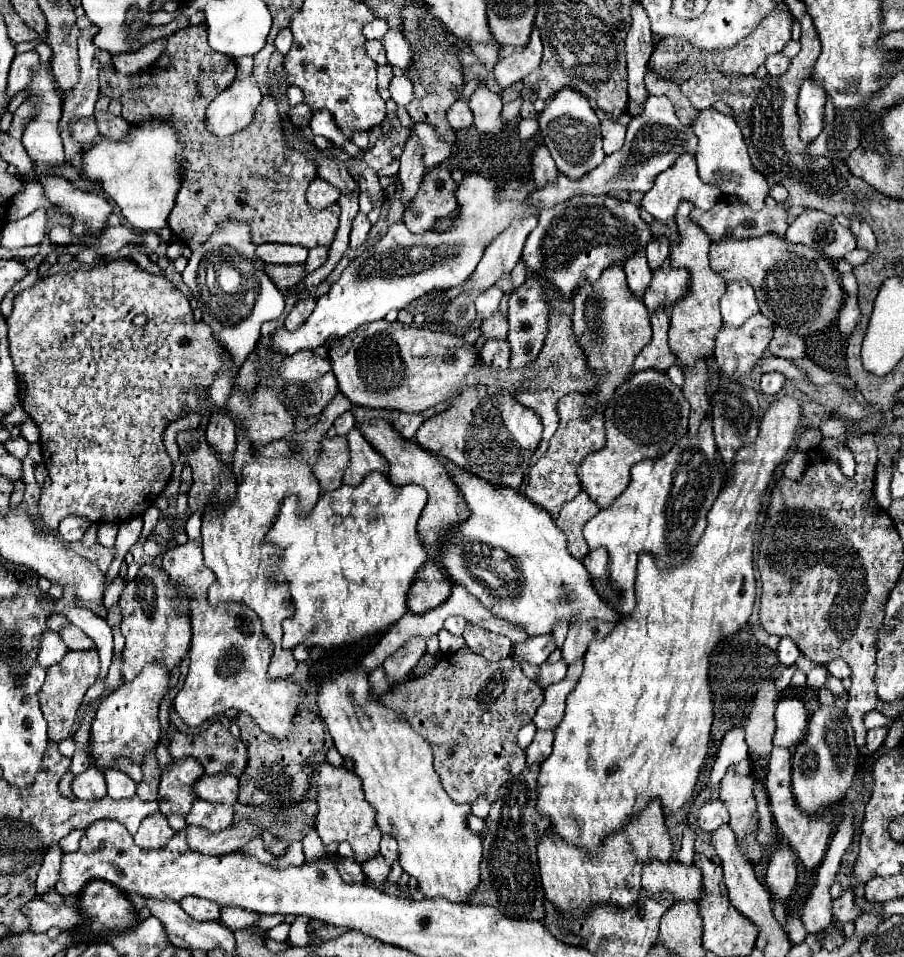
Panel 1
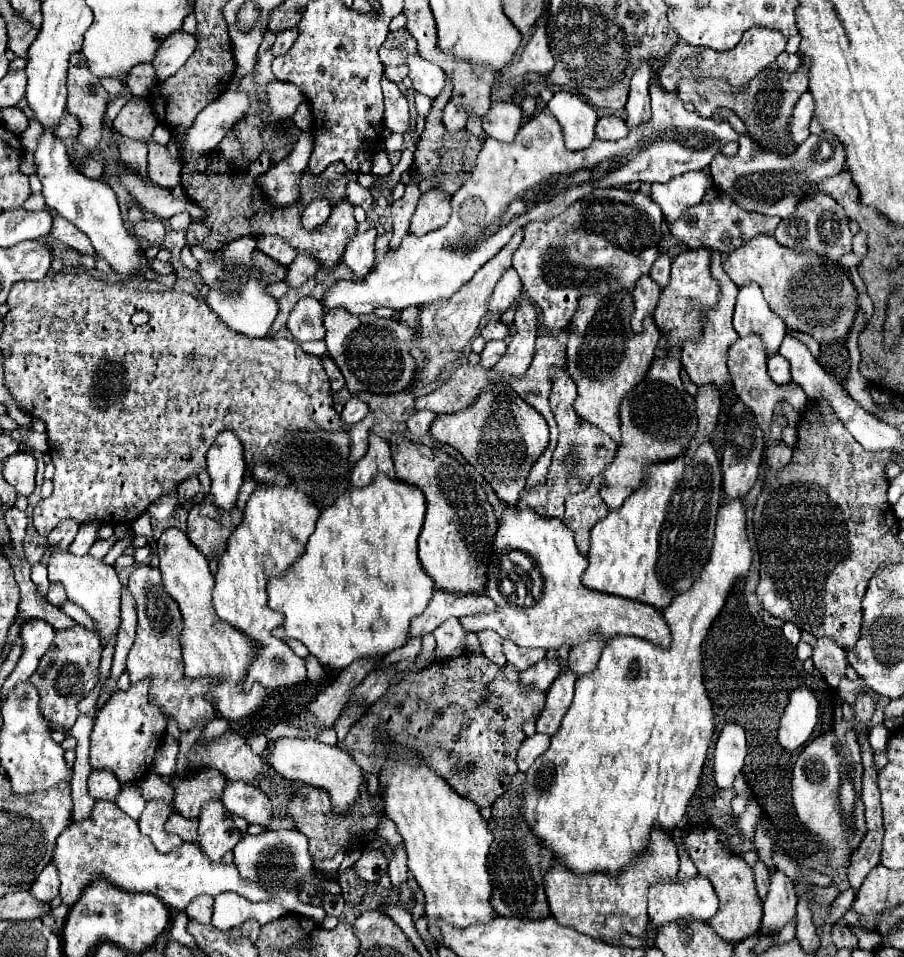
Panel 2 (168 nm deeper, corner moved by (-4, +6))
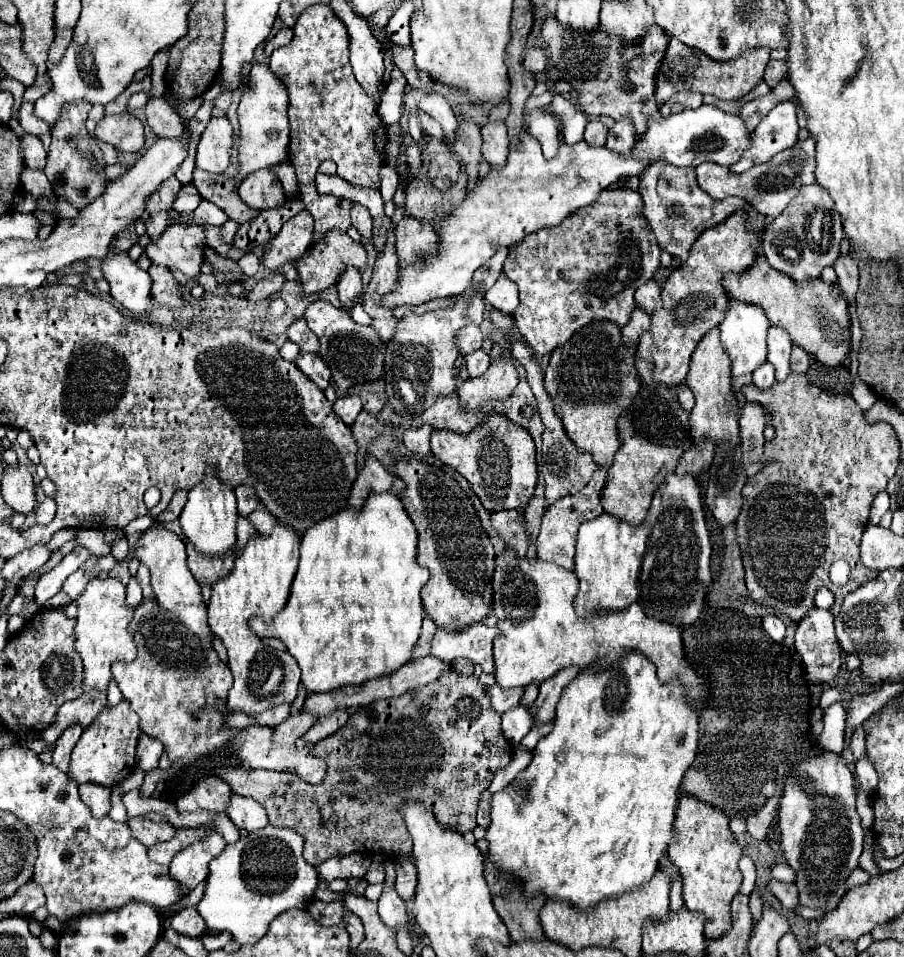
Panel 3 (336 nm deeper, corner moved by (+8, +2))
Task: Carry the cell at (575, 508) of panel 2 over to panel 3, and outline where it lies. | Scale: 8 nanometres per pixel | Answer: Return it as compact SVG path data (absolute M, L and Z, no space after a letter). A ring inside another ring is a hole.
M603 468L595 470L589 484L575 496L567 496L567 498L559 498L555 500L543 514L543 524L541 524L541 532L539 532L539 540L537 540L537 554L541 560L551 560L555 564L559 564L561 568L573 570L573 558L575 558L575 538L577 538L577 530L583 522L593 520L597 516L601 516L605 510L601 506L601 490L605 486L607 480L607 472Z

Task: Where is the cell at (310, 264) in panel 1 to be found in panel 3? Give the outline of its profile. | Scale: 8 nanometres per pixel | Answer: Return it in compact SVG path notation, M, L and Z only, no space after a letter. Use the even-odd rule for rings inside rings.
M271 272L267 274L263 280L259 280L247 294L245 298L249 302L261 302L261 300L267 300L269 296L273 296L285 282L285 276L279 274L279 272Z

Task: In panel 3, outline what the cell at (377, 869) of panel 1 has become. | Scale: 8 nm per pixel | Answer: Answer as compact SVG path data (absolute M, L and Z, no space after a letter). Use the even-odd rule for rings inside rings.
M347 854L347 856L337 856L331 860L325 860L323 864L317 866L319 880L331 882L335 878L363 878L365 872L369 870L371 858L365 854Z

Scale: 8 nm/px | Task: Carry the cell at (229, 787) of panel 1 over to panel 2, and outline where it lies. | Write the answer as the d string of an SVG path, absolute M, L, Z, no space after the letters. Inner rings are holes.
M241 780L227 782L221 794L221 802L231 814L245 818L249 824L265 826L271 818L269 798L259 792L259 788L253 788L251 784L245 784Z

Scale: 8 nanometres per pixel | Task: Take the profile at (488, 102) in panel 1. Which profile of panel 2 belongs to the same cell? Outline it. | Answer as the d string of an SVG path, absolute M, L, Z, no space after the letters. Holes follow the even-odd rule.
M491 102L489 112L483 116L483 130L501 142L511 142L521 128L523 112L513 102Z

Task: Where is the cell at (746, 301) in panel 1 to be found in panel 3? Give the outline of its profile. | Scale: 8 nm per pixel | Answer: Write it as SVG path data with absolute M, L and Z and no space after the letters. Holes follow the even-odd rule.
M731 300L729 310L725 314L725 320L719 324L719 340L723 350L731 358L731 374L743 376L753 374L755 368L767 362L767 328L769 328L767 316L763 316L761 308L755 308L753 304L739 304L737 300Z

